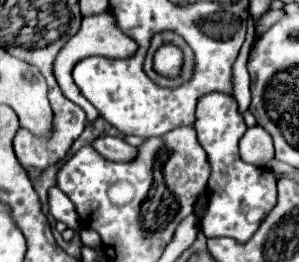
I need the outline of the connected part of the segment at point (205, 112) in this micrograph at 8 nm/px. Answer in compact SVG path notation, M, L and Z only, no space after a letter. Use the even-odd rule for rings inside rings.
M209 92L201 96L195 110L195 130L211 170L207 182L209 208L201 220L201 232L207 238L229 236L237 242L247 242L277 202L277 178L271 170L245 164L239 158L237 142L245 134L247 126L233 96L223 92Z

